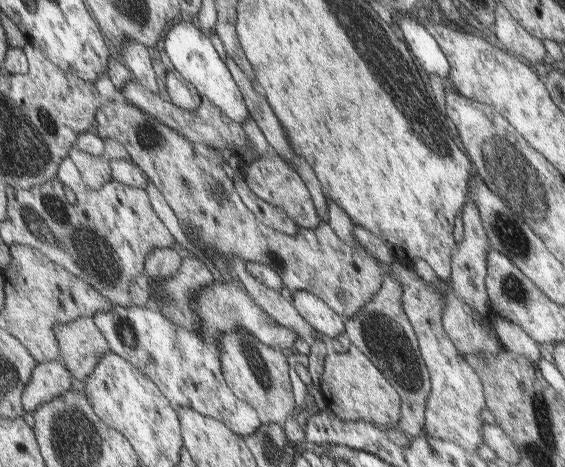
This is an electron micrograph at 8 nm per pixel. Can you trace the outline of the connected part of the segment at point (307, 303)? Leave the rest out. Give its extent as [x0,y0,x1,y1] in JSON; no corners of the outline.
[292,291,344,340]

